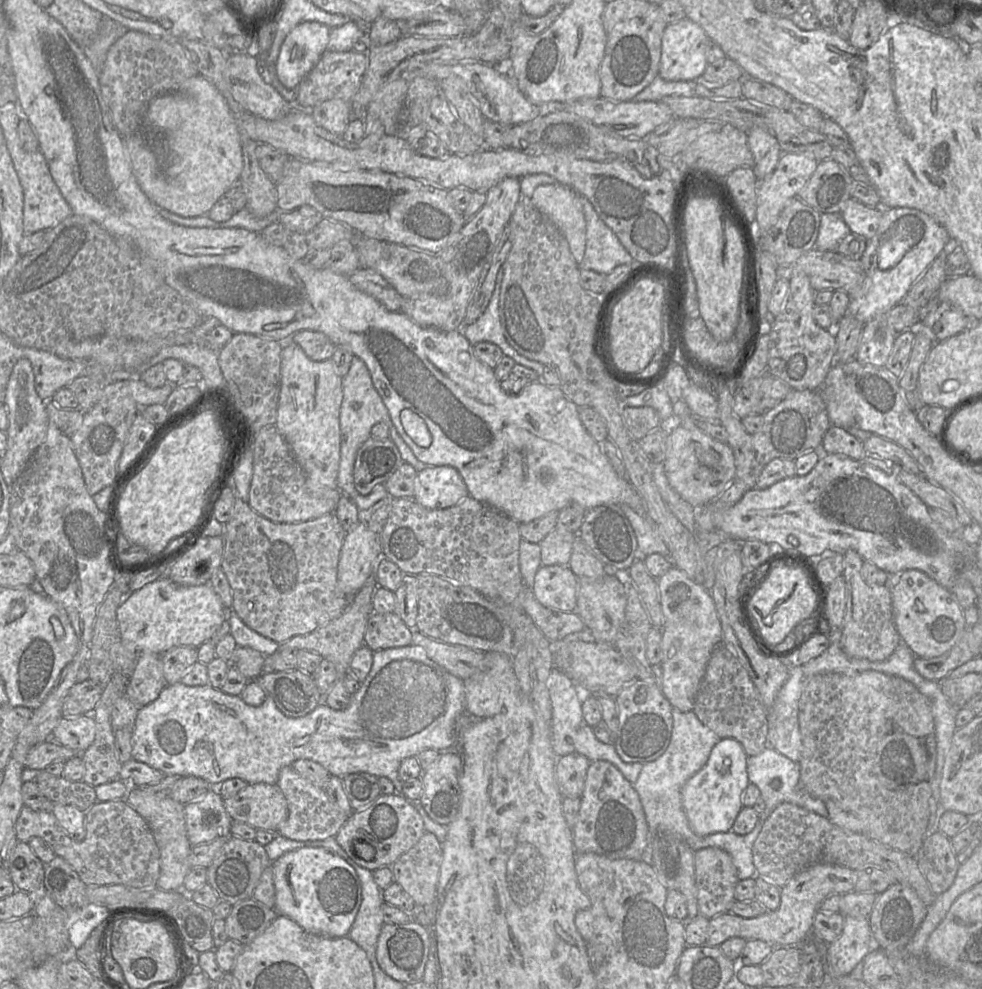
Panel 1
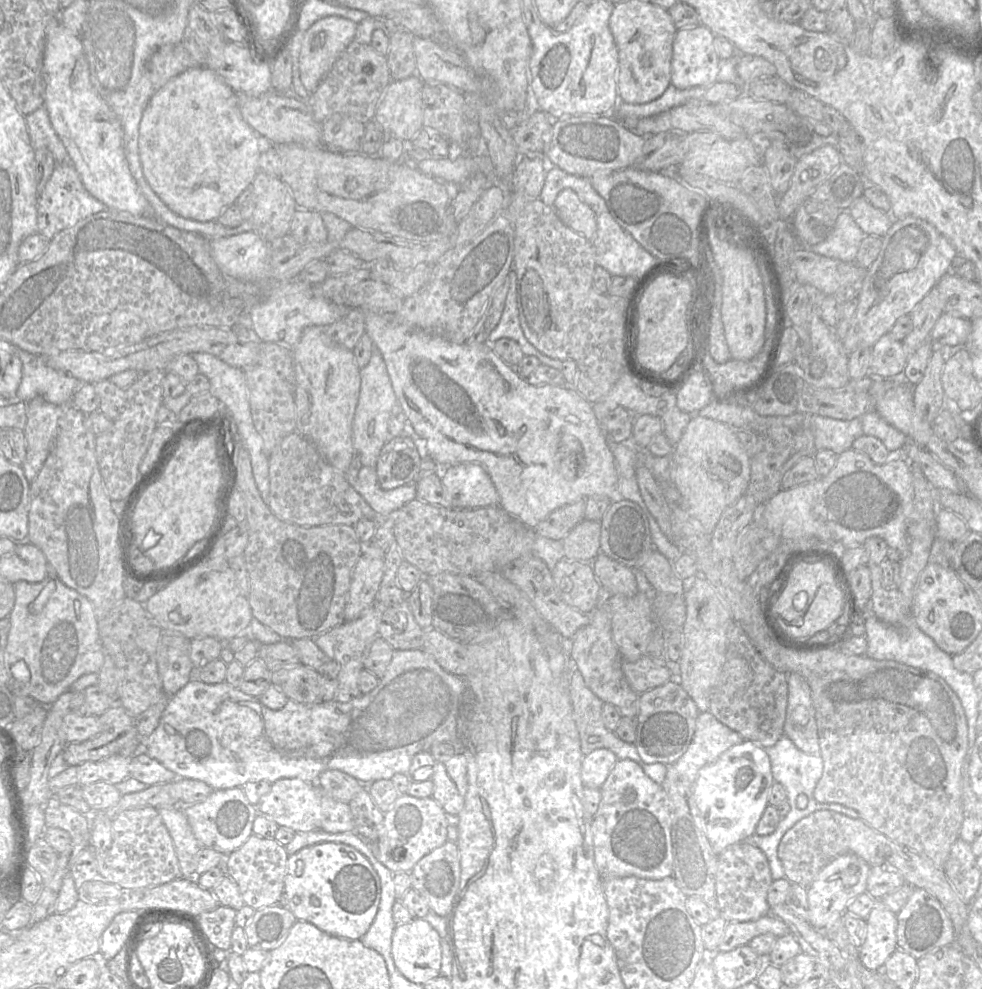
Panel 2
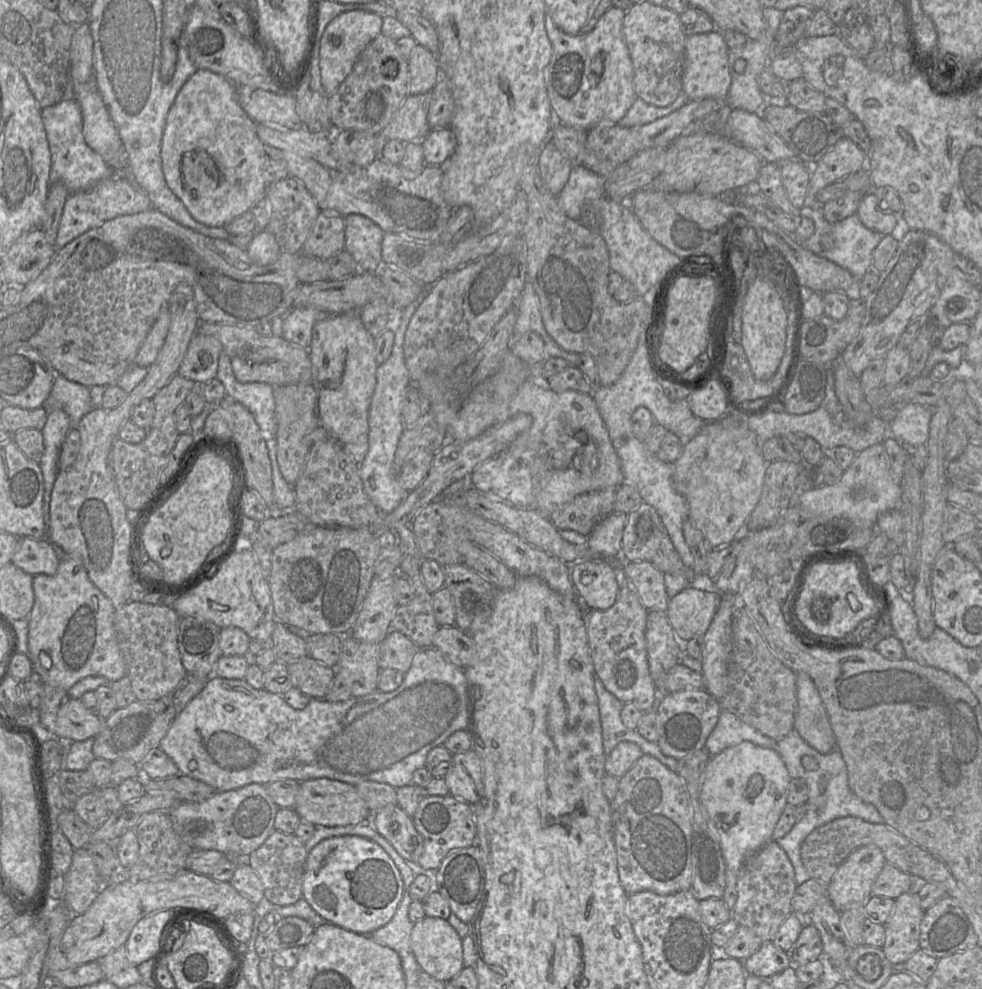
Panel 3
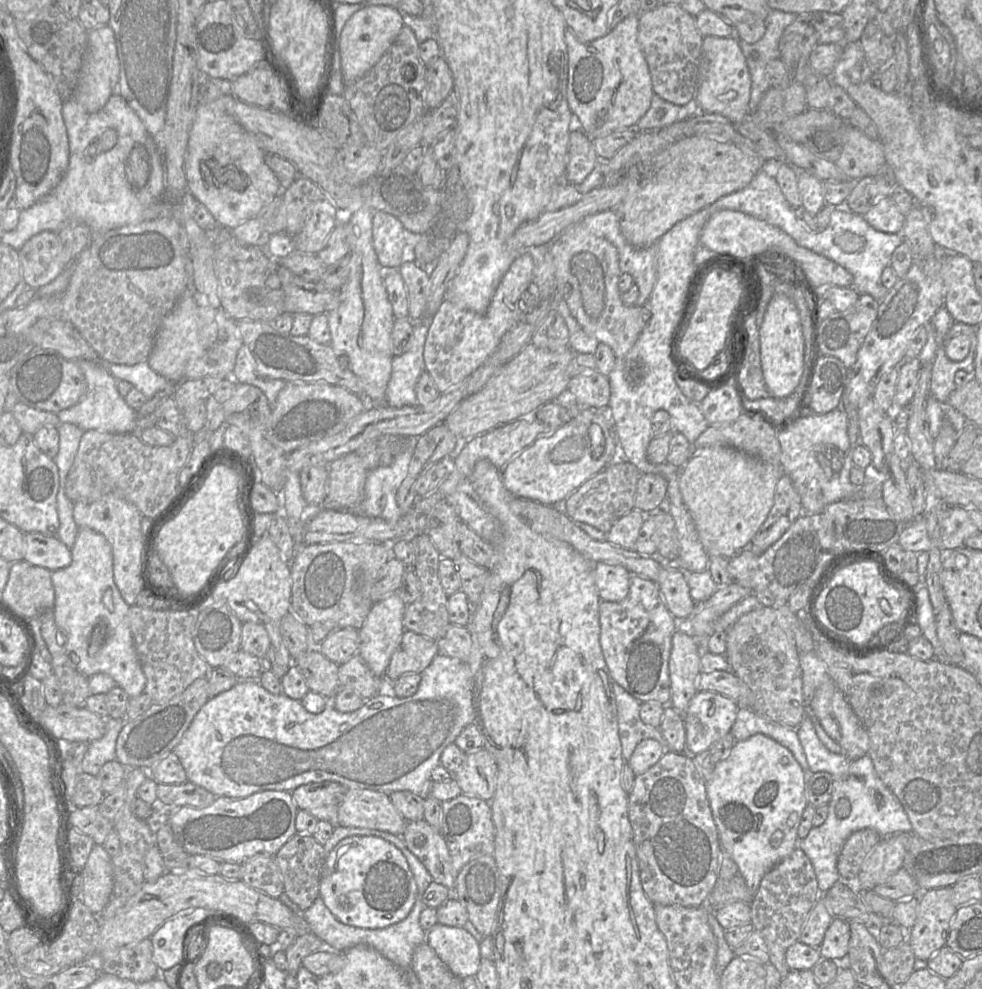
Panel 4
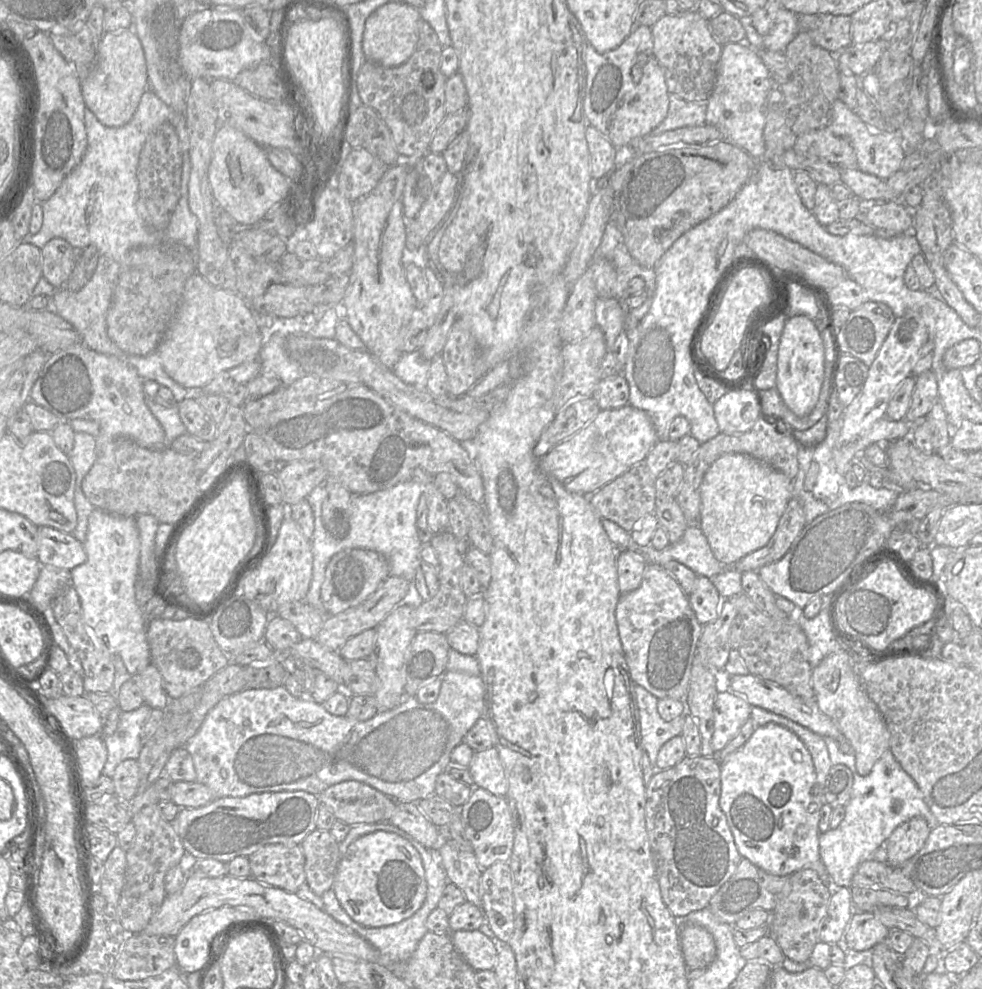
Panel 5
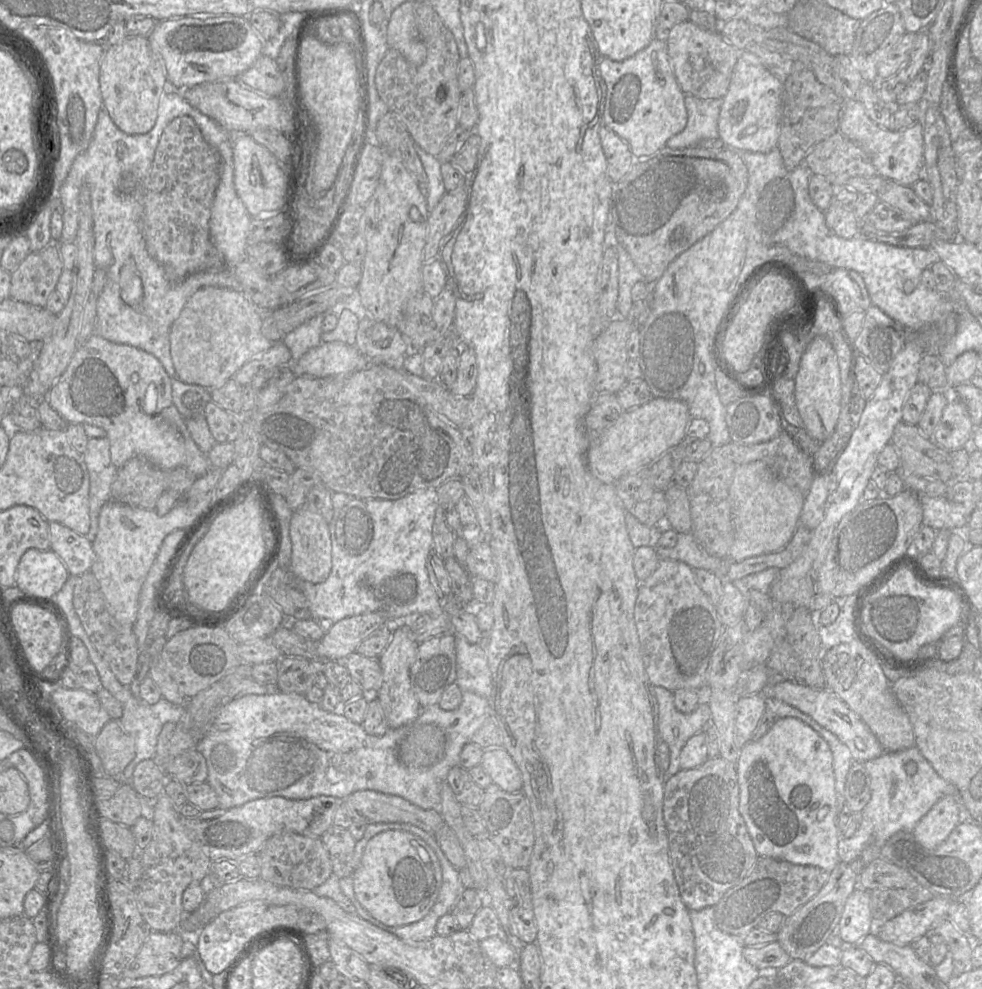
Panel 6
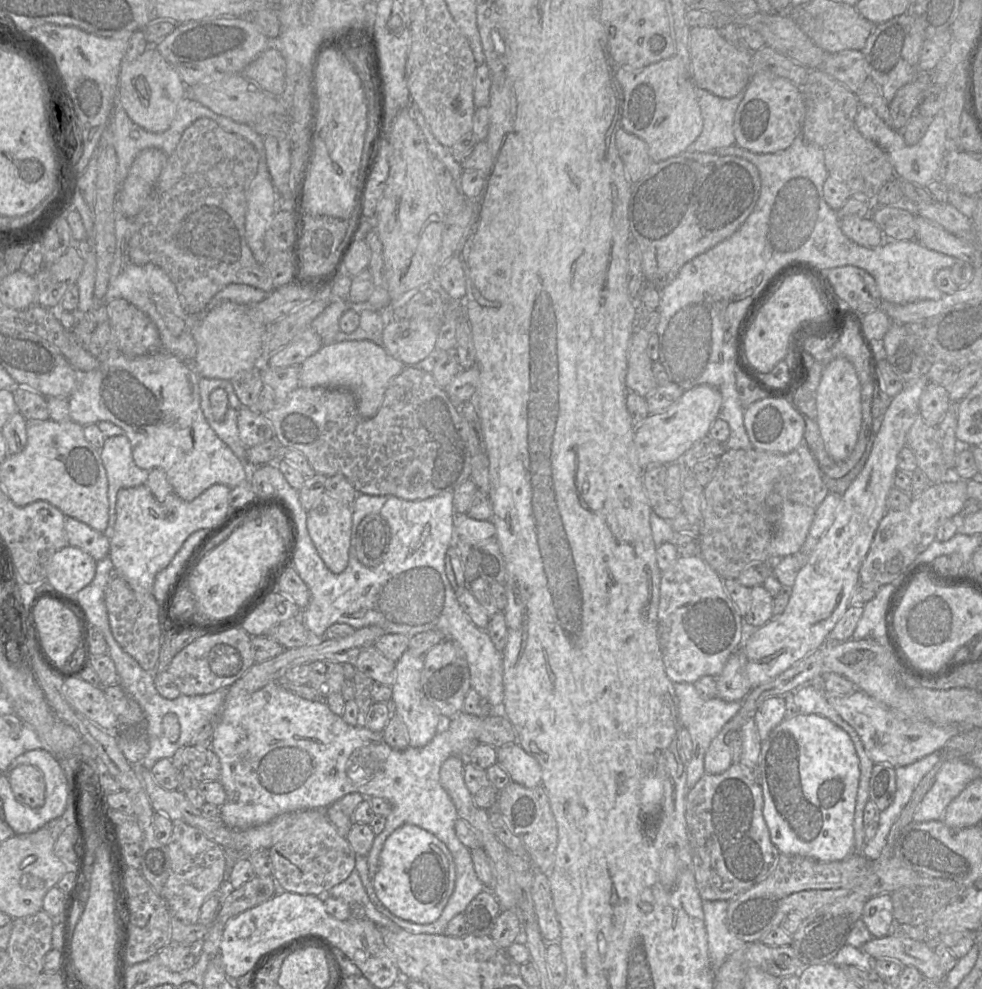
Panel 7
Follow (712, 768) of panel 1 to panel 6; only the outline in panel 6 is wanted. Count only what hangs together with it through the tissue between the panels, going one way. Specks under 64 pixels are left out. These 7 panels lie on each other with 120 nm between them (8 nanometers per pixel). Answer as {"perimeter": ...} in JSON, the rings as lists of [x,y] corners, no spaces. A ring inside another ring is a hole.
{"perimeter":[[[794,717],[777,719],[769,731],[757,741],[752,741],[742,747],[740,757],[735,764],[739,784],[739,810],[745,821],[748,833],[753,841],[756,852],[760,857],[770,857],[796,865],[819,867],[832,872],[840,863],[838,843],[842,838],[838,826],[839,813],[838,793],[833,768],[833,754],[827,741],[811,726]]]}

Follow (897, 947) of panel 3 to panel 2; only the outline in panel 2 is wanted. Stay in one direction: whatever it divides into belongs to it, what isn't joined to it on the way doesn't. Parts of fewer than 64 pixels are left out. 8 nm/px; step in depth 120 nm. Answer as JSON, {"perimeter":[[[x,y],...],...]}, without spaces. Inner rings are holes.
{"perimeter":[[[877,902],[866,918],[867,936],[858,947],[862,964],[881,971],[885,961],[897,950],[897,913]]]}

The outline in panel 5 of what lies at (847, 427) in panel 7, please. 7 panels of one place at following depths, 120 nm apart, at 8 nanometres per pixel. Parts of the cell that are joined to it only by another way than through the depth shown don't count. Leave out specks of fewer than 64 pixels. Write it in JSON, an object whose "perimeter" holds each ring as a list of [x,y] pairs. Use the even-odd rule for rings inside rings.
{"perimeter":[[[804,315],[787,317],[776,356],[776,384],[783,402],[797,416],[809,415],[815,408],[825,378],[825,349],[815,322]]]}

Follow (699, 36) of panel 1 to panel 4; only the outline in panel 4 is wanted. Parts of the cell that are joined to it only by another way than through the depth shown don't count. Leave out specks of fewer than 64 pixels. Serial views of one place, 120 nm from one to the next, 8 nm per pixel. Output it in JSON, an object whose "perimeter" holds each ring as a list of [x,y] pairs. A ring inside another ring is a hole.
{"perimeter":[[[737,37],[703,38],[699,62],[699,84],[695,101],[700,111],[718,113],[733,123],[740,123],[749,114],[751,77],[747,59]]]}

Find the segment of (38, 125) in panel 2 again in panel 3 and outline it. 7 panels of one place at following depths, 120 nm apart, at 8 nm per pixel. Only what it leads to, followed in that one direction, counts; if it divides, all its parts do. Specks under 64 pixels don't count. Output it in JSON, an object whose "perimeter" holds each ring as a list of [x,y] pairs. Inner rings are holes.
{"perimeter":[[[70,75],[68,81],[68,95],[64,96],[53,106],[42,109],[41,116],[52,157],[51,184],[63,183],[70,192],[76,192],[88,189],[98,181],[116,177],[117,172],[111,168],[97,152],[92,150],[85,141],[83,135],[82,111],[80,105],[74,98]]]}

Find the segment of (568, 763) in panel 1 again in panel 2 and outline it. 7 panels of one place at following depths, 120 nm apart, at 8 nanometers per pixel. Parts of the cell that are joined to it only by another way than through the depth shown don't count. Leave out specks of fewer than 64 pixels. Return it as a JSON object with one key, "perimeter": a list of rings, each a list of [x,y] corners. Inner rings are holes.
{"perimeter":[[[597,749],[584,755],[581,765],[581,780],[585,788],[600,788],[607,779],[617,757],[607,749]]]}

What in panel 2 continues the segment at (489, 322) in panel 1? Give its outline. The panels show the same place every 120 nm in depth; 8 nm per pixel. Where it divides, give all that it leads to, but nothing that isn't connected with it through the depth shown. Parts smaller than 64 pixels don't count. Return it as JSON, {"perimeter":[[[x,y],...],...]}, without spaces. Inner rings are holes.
{"perimeter":[[[512,271],[506,281],[509,280],[509,277],[510,289],[505,301],[505,306],[497,326],[488,335],[487,343],[492,344],[502,338],[515,340],[521,346],[525,356],[536,357],[544,365],[561,370],[564,364],[562,360],[551,358],[541,353],[526,339],[518,319],[515,275]]]}

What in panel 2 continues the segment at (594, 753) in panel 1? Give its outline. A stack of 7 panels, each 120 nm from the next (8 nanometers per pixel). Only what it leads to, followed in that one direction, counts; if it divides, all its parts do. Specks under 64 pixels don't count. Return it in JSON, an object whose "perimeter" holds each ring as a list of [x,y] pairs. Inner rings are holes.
{"perimeter":[[[567,657],[566,659],[566,671],[571,674],[570,677],[570,698],[573,708],[573,716],[576,723],[577,730],[580,735],[581,749],[584,755],[587,755],[597,749],[607,749],[615,754],[618,760],[632,760],[638,764],[643,763],[641,760],[636,747],[632,743],[625,742],[621,740],[613,731],[606,728],[602,720],[602,709],[604,702],[599,699],[586,685],[581,674],[574,668],[573,661]]]}

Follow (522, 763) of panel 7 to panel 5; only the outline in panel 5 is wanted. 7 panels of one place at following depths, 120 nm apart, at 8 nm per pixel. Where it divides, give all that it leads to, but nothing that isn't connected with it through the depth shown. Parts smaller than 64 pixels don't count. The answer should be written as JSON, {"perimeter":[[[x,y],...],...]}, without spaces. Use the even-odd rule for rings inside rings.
{"perimeter":[[[496,748],[475,752],[468,766],[474,786],[495,796],[506,797],[509,784]]]}

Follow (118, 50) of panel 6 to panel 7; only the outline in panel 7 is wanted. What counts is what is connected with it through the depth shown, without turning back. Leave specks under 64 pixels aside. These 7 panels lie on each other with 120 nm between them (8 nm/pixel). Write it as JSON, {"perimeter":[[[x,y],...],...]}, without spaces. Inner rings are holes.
{"perimeter":[[[149,46],[135,60],[121,66],[117,104],[135,124],[149,132],[167,130],[174,120],[178,103],[186,95],[187,86],[155,47]]]}

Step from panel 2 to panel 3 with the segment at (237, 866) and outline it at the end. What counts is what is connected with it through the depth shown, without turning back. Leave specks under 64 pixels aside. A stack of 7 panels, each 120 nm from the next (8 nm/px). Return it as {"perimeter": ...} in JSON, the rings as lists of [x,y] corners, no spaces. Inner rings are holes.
{"perimeter":[[[275,831],[258,849],[247,856],[246,862],[258,874],[263,885],[265,899],[273,905],[288,906],[302,898],[302,882],[307,855],[308,850],[304,843],[296,836]]]}

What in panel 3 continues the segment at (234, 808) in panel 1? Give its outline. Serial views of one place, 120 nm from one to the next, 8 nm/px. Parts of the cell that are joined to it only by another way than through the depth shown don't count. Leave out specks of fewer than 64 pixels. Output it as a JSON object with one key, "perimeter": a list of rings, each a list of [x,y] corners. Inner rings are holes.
{"perimeter":[[[326,778],[300,782],[293,810],[300,816],[302,822],[325,827],[368,823],[367,820],[372,813],[353,785]]]}

